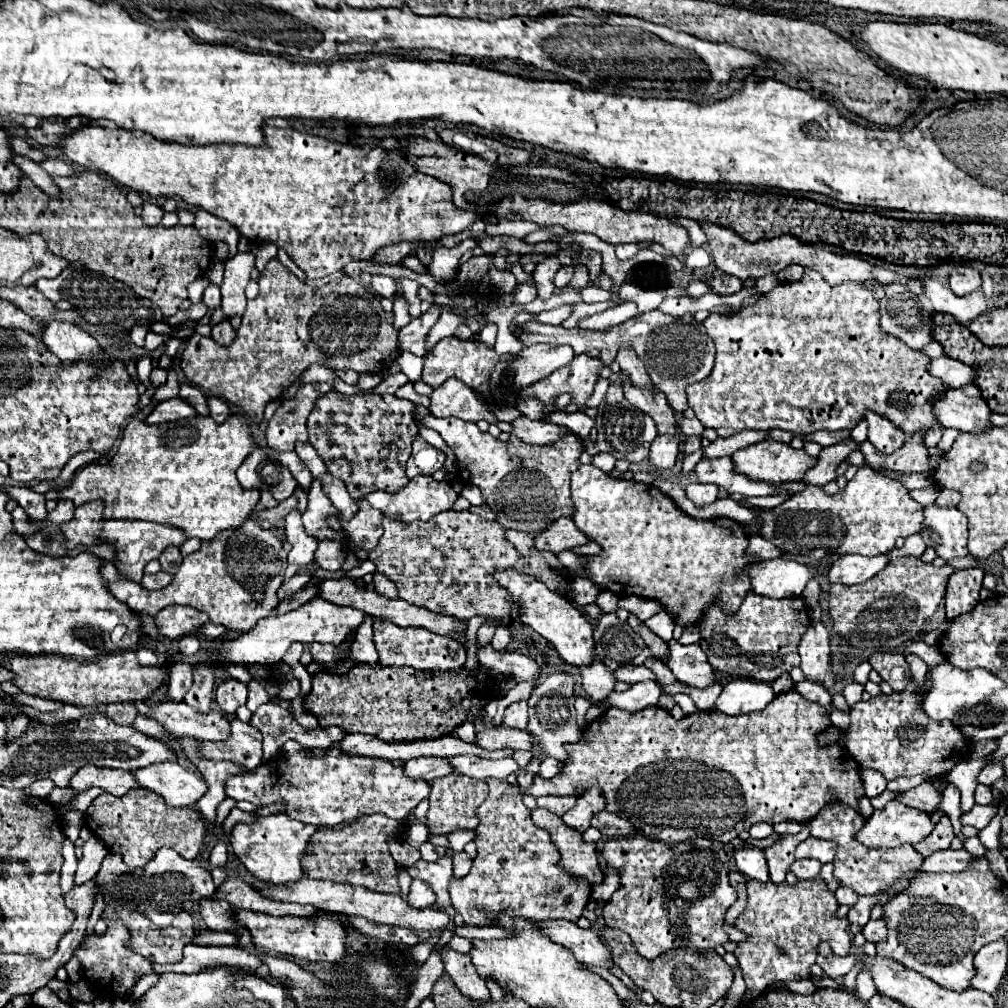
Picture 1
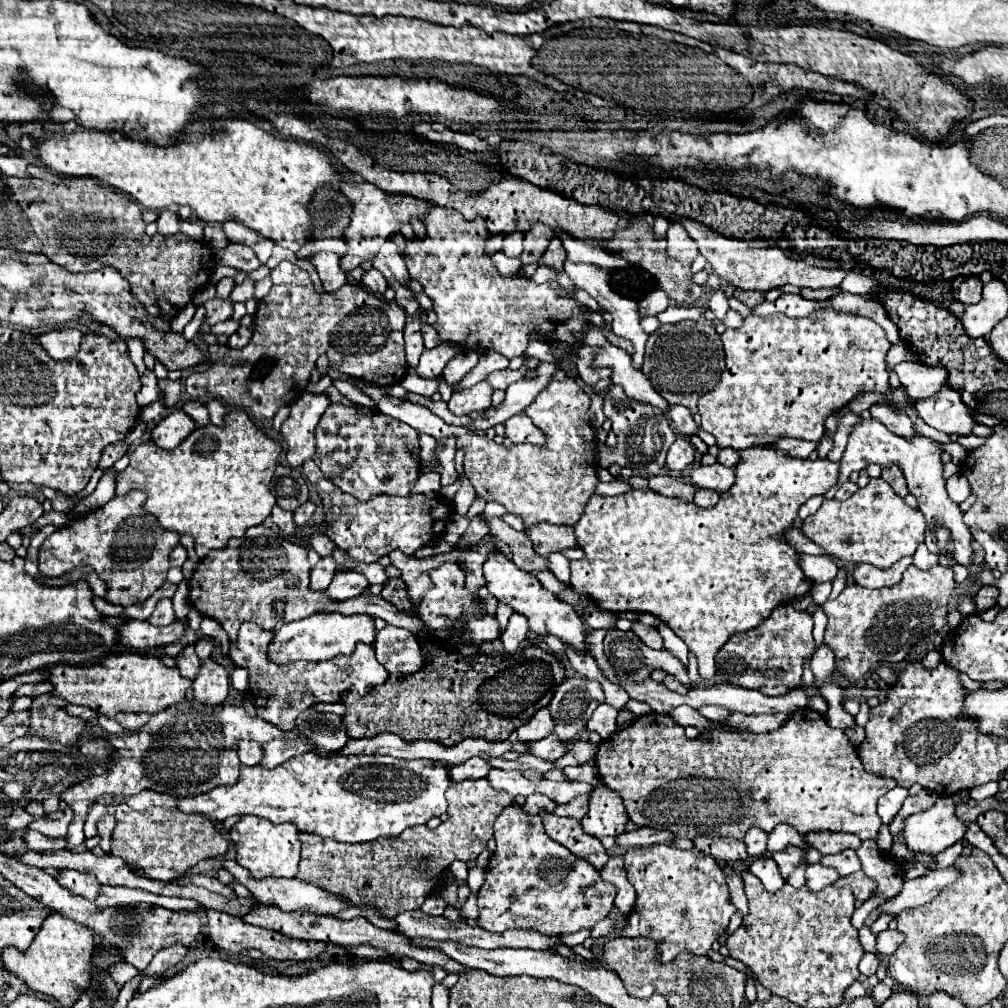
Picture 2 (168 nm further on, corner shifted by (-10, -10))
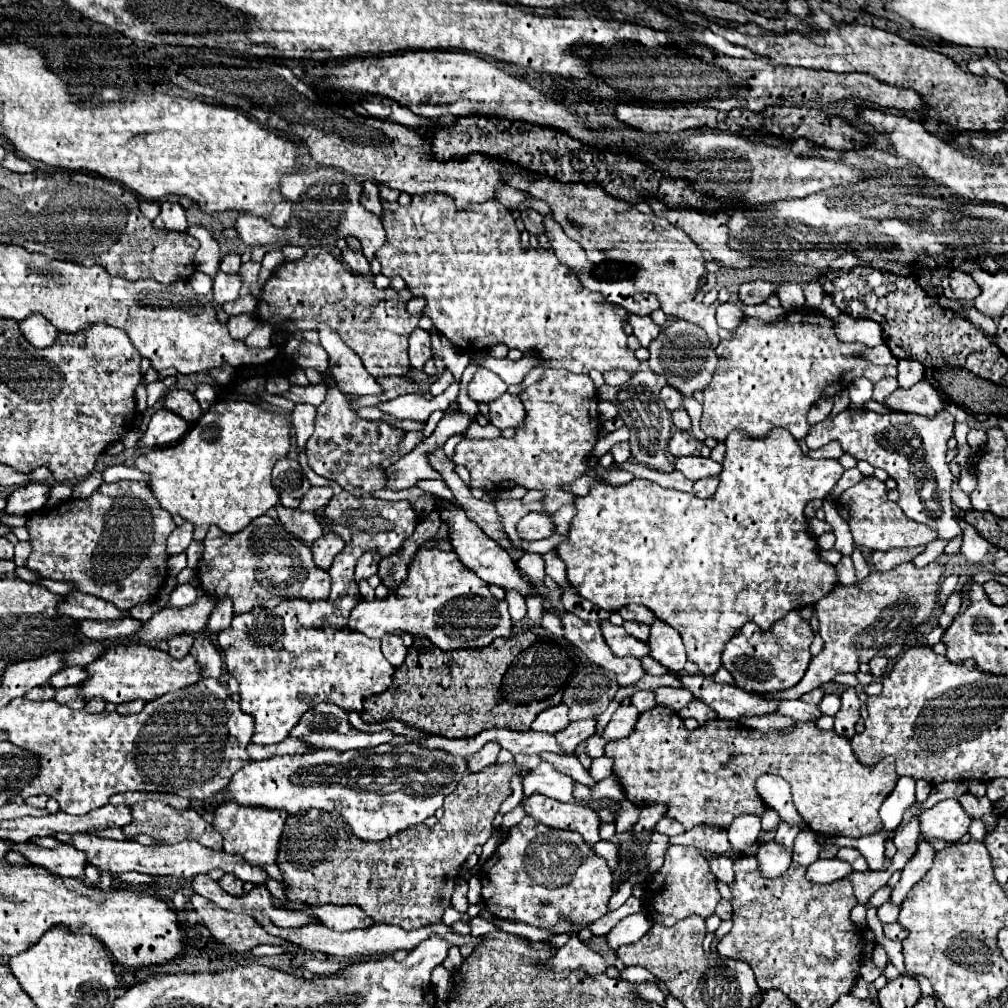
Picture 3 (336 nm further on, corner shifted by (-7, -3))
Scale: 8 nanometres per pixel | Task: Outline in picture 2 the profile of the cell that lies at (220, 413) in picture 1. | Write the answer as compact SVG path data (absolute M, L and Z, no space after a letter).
M219 400L207 402L207 410L209 410L209 416L211 416L211 424L215 424L215 426L223 426L225 424L227 408Z

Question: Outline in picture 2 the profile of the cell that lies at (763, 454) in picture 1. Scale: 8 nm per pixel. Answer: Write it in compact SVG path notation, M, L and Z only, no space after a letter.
M747 448L741 454L741 462L737 464L735 468L735 484L731 486L729 492L723 492L721 494L721 500L715 508L699 508L697 504L693 502L683 502L681 498L667 498L667 496L661 496L653 490L631 490L627 494L619 494L619 496L599 496L599 494L593 494L585 506L585 512L581 516L581 520L575 524L575 536L577 536L577 542L579 546L583 548L585 552L585 558L583 560L577 560L577 562L571 562L571 588L577 592L577 594L583 594L583 596L589 596L591 600L595 600L595 604L601 608L601 610L607 610L607 612L649 612L649 614L655 614L657 618L661 618L665 624L669 624L669 628L673 632L677 632L681 636L681 640L687 644L687 648L697 656L697 662L699 662L699 674L703 680L711 680L715 676L715 654L717 650L727 642L727 638L731 634L737 634L737 632L747 632L751 628L755 628L763 618L767 618L771 614L773 608L789 602L791 598L797 598L801 594L805 594L807 590L813 588L811 582L807 582L807 578L803 576L799 564L797 564L797 552L783 540L783 532L791 528L791 522L795 520L797 516L797 510L799 506L815 496L815 494L825 494L831 486L837 484L837 478L839 478L839 464L831 462L831 460L801 460L801 458L791 458L787 456L785 452L779 452L779 450L773 450L773 448Z

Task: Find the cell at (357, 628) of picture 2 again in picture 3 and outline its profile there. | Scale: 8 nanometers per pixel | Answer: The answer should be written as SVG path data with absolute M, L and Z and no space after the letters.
M420 547L406 579L388 591L386 599L374 599L374 601L362 601L356 605L352 611L350 619L358 619L358 631L364 633L366 637L378 637L382 639L384 635L412 635L412 637L426 637L430 639L436 647L442 651L454 651L454 649L478 649L490 645L498 637L510 637L512 633L512 619L508 613L508 603L498 601L488 593L488 585L474 577L470 569L464 569L460 565L458 557L454 551L440 551L440 549L430 549L430 547Z

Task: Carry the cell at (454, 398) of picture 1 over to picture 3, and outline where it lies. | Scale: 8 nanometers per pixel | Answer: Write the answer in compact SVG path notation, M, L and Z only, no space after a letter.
M478 369L474 373L474 379L468 385L468 393L474 401L494 401L496 397L500 397L504 391L508 389L508 385L492 371L488 369Z

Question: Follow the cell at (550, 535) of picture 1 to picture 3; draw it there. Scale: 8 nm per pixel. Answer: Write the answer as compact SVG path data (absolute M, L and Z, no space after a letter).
M528 513L526 517L522 517L518 521L516 531L518 531L520 539L524 539L524 541L546 539L546 537L550 537L554 533L554 523L544 513Z

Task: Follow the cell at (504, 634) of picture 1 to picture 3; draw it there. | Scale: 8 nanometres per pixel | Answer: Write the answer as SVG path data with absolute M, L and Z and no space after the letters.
M506 591L506 601L510 605L512 623L518 623L526 615L526 601L524 601L524 597L520 597L518 591Z

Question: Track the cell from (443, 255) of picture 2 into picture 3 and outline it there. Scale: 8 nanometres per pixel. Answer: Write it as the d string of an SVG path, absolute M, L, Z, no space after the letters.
M426 193L426 195L416 195L412 197L412 203L408 207L398 207L394 211L390 209L382 209L382 215L380 215L380 221L386 229L386 241L384 245L376 251L376 259L382 263L382 273L386 277L402 277L406 281L406 287L412 289L412 293L416 297L424 297L426 299L426 307L424 307L424 315L428 315L434 325L436 325L436 331L442 333L454 347L458 347L460 351L466 351L466 353L476 353L476 351L486 351L490 347L494 347L496 343L506 343L510 349L518 349L522 351L524 355L538 355L538 363L544 361L546 367L556 367L556 369L568 369L572 373L588 373L592 369L598 369L598 371L608 371L608 369L626 369L630 373L634 373L638 367L640 367L640 361L634 357L634 353L628 349L626 345L626 333L624 333L624 325L628 323L628 311L620 309L620 307L614 307L610 305L602 293L596 293L596 291L590 291L586 287L582 287L582 283L578 281L578 277L574 275L574 271L562 263L550 245L528 245L524 247L520 243L520 231L516 229L514 225L514 219L510 215L510 211L500 205L498 201L490 199L488 203L484 205L472 205L472 207L466 207L466 209L458 209L454 205L454 199L444 195L444 193Z

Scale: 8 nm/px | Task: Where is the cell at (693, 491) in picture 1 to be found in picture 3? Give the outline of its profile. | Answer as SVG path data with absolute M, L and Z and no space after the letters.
M708 477L708 479L700 479L694 483L694 495L700 499L712 497L714 491L718 487L718 477Z

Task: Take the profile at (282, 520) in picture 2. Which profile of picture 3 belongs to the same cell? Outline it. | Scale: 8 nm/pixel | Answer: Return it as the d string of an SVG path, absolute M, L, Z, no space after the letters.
M278 505L276 511L278 511L278 519L284 525L284 529L288 529L292 537L306 541L308 545L312 545L316 537L324 533L324 527L320 525L314 513L304 513L300 509L284 509L282 505Z

